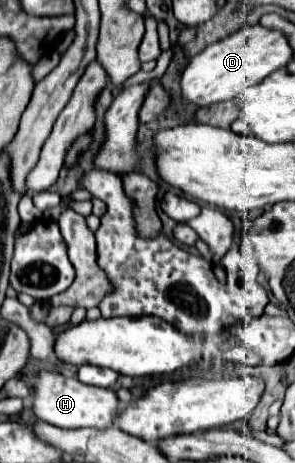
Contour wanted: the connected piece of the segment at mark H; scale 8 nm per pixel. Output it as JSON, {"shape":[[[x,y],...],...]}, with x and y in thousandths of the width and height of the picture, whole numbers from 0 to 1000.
{"shape":[[[132,799],[105,821],[105,838],[119,898],[200,924],[369,924],[397,898],[397,855],[383,842],[288,834],[261,816],[227,816],[200,803]]]}

